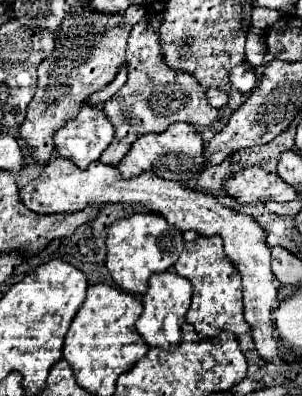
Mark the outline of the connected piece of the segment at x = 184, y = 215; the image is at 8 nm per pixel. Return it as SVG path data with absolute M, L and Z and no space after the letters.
M57 157L51 159L43 173L27 183L19 191L21 203L35 211L35 213L71 213L81 211L87 205L107 205L107 203L141 203L147 205L151 211L161 213L171 225L179 227L181 231L195 229L201 235L219 235L225 243L225 253L239 269L243 279L243 303L245 303L245 321L251 325L251 335L257 347L257 353L265 361L279 363L279 347L273 337L271 313L277 299L277 281L271 273L271 255L265 243L265 231L253 217L241 215L233 209L223 207L215 197L201 191L191 191L181 187L175 181L161 181L155 173L141 173L139 177L123 179L117 167L103 165L101 161L93 161L87 169L79 169L71 165L69 159Z

